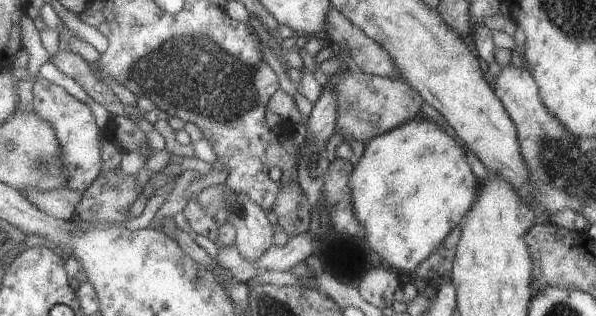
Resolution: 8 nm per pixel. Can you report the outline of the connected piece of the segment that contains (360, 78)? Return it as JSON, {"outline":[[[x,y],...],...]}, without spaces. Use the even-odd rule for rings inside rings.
{"outline":[[[355,67],[349,69],[340,78],[334,78],[334,74],[336,72],[330,74],[324,88],[326,86],[334,88],[334,98],[336,98],[336,126],[334,126],[334,132],[341,135],[344,140],[352,138],[352,140],[366,144],[371,138],[380,136],[394,127],[404,125],[416,116],[422,116],[420,113],[422,97],[418,92],[412,90],[405,81],[398,78],[388,78],[388,76],[372,76],[372,74],[366,74],[366,72],[362,72],[362,70]]]}

